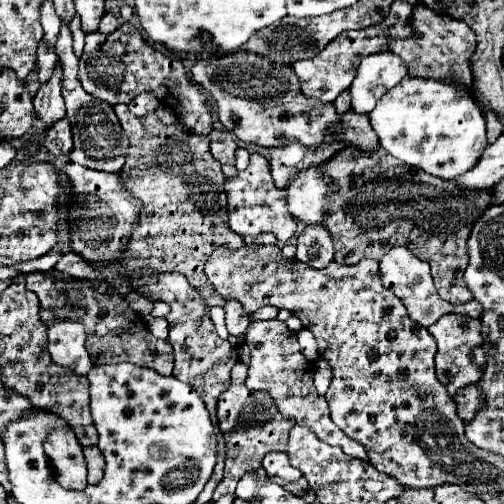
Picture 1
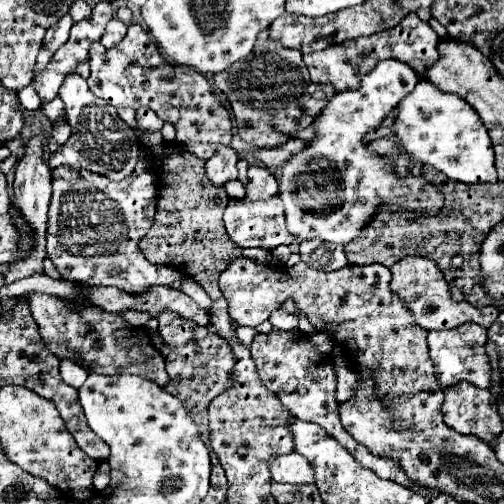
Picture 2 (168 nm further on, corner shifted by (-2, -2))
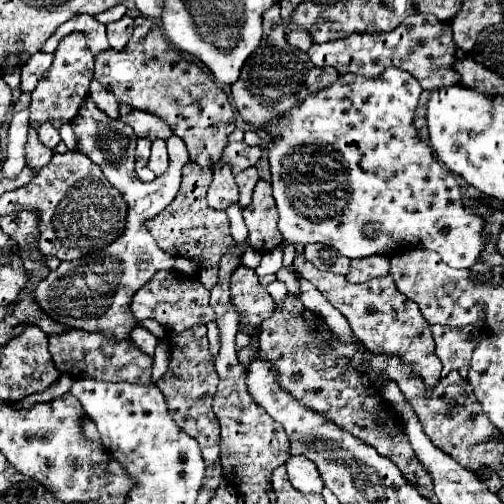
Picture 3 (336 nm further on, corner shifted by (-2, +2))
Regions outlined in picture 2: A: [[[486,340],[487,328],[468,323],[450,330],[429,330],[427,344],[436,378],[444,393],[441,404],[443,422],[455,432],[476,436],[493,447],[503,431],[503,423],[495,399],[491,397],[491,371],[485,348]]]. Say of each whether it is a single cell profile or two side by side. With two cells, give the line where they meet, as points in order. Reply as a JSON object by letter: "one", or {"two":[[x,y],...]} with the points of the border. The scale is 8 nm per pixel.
{"A":{"two":[[443,389],[462,380],[470,382],[476,387],[490,389]]}}

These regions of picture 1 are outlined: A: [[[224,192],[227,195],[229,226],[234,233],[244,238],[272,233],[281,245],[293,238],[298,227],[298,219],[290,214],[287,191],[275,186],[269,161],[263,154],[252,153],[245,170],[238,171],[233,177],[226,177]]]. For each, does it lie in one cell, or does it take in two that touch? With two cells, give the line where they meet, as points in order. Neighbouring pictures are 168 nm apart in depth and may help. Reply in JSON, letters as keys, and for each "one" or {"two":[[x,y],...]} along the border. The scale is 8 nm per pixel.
{"A":"one"}

